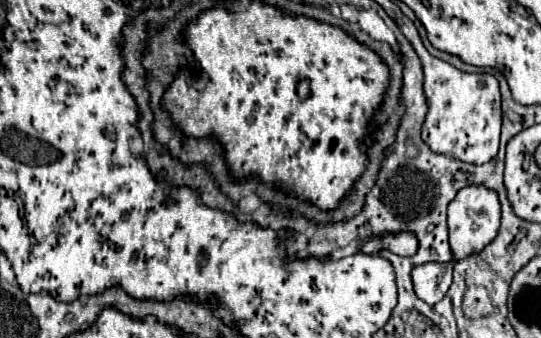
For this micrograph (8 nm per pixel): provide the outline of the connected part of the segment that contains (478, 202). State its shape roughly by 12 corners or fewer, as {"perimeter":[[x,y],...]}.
{"perimeter":[[468,186],[448,206],[456,258],[480,252],[500,228],[500,202]]}

